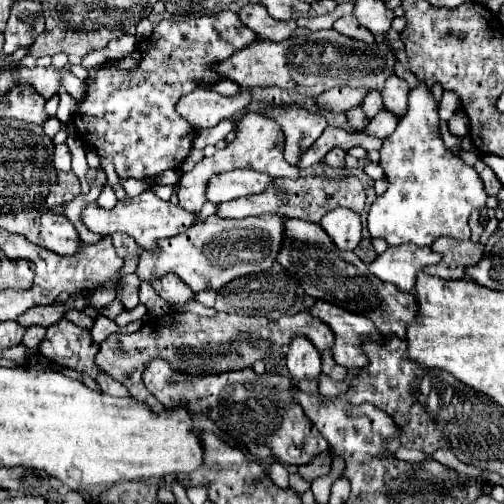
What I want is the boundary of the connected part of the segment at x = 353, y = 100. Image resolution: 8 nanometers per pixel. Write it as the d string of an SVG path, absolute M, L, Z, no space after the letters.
M332 88L328 96L318 96L316 106L328 112L346 112L364 100L364 90L360 88Z

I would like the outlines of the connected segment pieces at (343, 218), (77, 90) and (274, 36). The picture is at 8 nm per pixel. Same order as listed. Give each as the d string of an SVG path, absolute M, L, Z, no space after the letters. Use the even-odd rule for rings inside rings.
M338 208L320 220L320 226L340 250L354 250L362 240L360 216L352 210Z
M64 67L61 71L62 74L62 86L66 88L66 92L74 98L74 100L80 100L82 94L84 94L84 80L80 80L74 76L67 67Z
M248 4L242 8L240 18L246 26L250 26L262 40L272 40L272 42L280 42L286 40L294 34L296 30L296 20L274 20L270 18L268 10L262 4Z

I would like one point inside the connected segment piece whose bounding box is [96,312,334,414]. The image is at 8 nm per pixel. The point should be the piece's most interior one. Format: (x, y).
(194, 345)

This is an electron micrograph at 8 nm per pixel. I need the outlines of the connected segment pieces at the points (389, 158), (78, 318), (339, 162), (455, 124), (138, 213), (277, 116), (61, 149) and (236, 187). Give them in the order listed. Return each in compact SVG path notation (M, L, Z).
M418 84L418 88L410 90L408 112L400 118L398 130L384 138L380 154L380 166L390 186L370 206L368 230L372 238L382 238L388 246L430 246L440 236L470 238L468 218L472 210L486 206L488 194L478 172L444 146L438 130L438 104L428 86Z
M68 310L64 318L70 318L76 326L86 328L86 330L92 330L92 326L94 326L94 318L90 318L88 314L84 314L84 312L80 312L80 310Z
M332 148L332 150L324 156L324 162L326 162L328 166L342 168L342 166L344 166L344 156L346 156L346 152L344 152L342 148Z
M454 112L454 116L448 120L448 128L456 136L466 136L468 134L468 118L466 118L466 114L456 114Z
M142 192L136 198L126 198L126 200L118 202L112 210L106 210L106 208L98 206L96 202L90 202L82 210L80 218L90 232L98 232L104 236L110 236L114 232L124 232L124 234L132 236L138 246L142 246L146 250L156 250L156 240L170 238L170 236L176 236L176 234L188 230L194 224L196 214L186 212L180 206L174 206L172 202L160 200L154 192Z
M280 104L278 108L268 108L268 110L262 110L260 114L270 116L282 124L282 130L286 134L284 156L292 166L300 162L300 156L320 138L326 126L322 112L308 114L300 106Z
M66 144L54 148L54 166L58 172L70 172L70 150Z
M232 170L218 174L208 184L208 200L210 202L230 202L236 198L244 198L250 194L260 194L266 188L274 186L274 178L254 172L254 170Z

